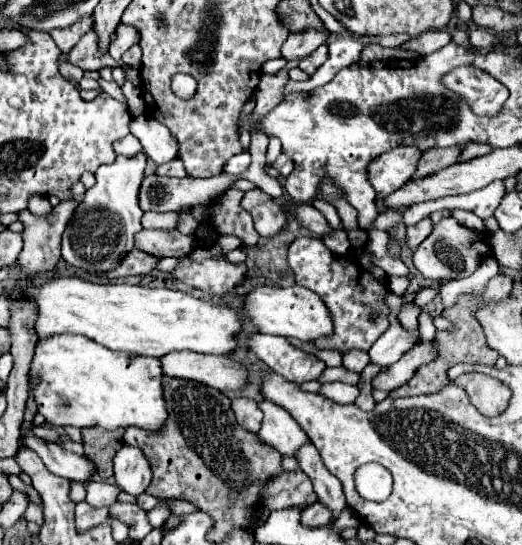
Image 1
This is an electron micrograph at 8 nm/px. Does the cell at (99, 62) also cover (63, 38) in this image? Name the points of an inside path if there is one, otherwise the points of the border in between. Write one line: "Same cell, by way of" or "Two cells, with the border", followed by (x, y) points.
Two cells, with the border (65, 57), (80, 41), (80, 38), (89, 29), (93, 29)

